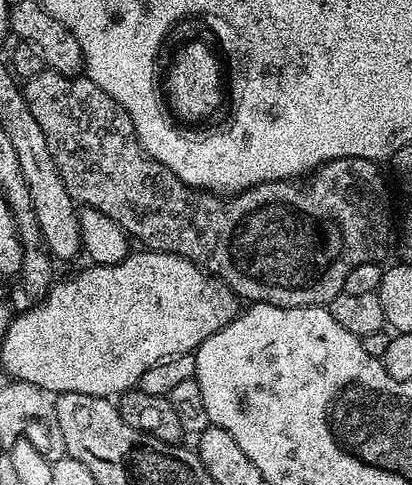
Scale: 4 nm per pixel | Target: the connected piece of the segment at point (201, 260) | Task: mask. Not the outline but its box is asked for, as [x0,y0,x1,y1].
[22,68,393,309]

